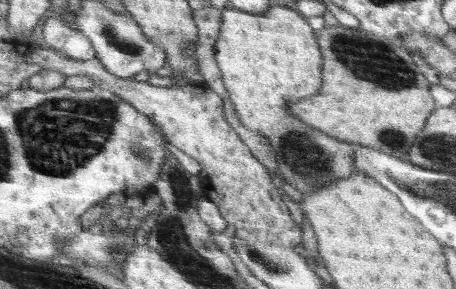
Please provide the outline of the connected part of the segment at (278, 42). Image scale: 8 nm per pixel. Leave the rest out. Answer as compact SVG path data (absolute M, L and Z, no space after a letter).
M273 4L270 10L262 14L254 14L228 6L223 12L224 22L220 38L216 44L216 59L222 69L227 89L231 92L234 108L240 122L248 130L263 134L272 145L276 160L280 160L280 176L288 181L292 188L296 188L302 196L322 184L328 184L336 178L352 174L352 160L356 158L358 145L346 143L327 134L322 134L308 124L300 122L298 118L286 112L286 106L301 102L302 98L316 95L322 78L322 54L314 40L314 32L308 22L300 16L297 10Z

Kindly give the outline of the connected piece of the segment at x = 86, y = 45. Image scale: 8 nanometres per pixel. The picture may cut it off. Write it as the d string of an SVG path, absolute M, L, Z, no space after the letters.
M50 17L43 26L43 39L46 48L57 49L65 56L76 60L93 60L98 57L97 48L92 39L74 27L70 27L66 20Z

